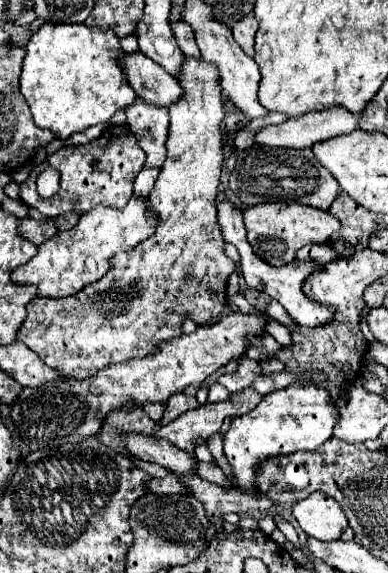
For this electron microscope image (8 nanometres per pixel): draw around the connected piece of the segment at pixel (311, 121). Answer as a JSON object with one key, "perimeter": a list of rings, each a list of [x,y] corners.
{"perimeter":[[[331,108],[331,110],[321,110],[321,112],[313,112],[313,114],[305,114],[301,118],[291,118],[283,124],[277,126],[265,126],[261,130],[255,132],[255,144],[261,146],[273,146],[273,148],[311,148],[317,142],[341,136],[341,134],[351,134],[357,128],[359,122],[359,114],[349,114],[345,108]]]}

